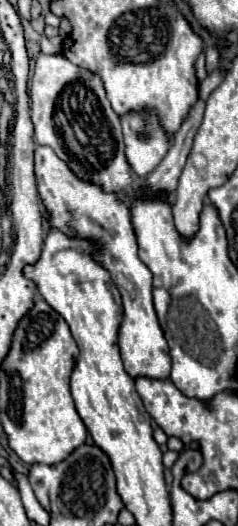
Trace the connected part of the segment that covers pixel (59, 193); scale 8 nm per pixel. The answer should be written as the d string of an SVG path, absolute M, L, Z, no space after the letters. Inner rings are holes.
M36 146L36 184L38 184L38 194L40 194L40 204L44 210L46 220L58 228L62 234L68 238L80 238L92 242L92 258L110 272L112 282L122 294L124 302L124 318L118 328L118 346L120 354L124 360L126 372L134 378L134 374L150 374L150 378L168 378L170 376L170 352L166 350L166 340L162 334L162 328L158 324L158 318L154 314L154 304L152 304L152 274L148 266L138 258L138 242L134 238L134 228L130 222L130 208L122 200L118 192L104 192L100 184L88 182L78 178L64 160L60 160L52 148L48 146ZM124 280L130 284L132 292L124 286Z

